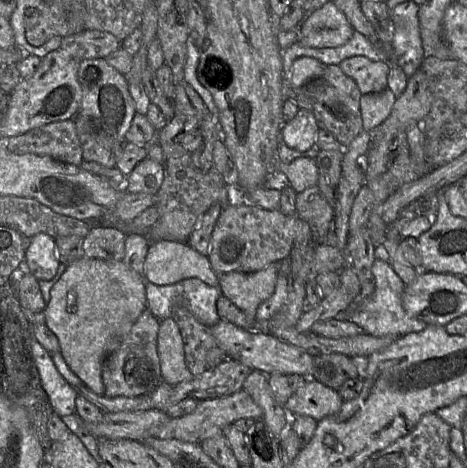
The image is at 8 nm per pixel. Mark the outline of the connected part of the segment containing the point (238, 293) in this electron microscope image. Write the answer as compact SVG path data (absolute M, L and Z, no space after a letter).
M280 262L253 272L227 272L218 274L222 294L234 303L253 323L258 306L274 292Z

